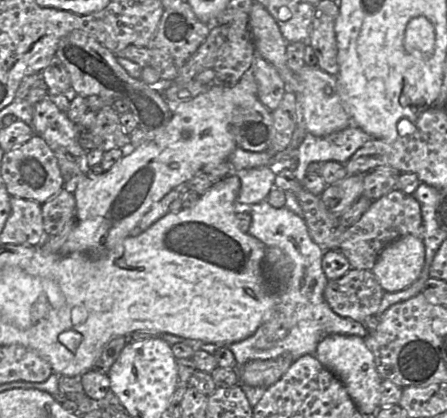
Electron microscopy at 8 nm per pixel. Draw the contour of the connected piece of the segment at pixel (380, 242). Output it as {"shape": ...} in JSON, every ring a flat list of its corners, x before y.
{"shape":[[393,189,373,201,361,218,345,230,339,251,349,260,352,269,372,270,380,252,388,244,406,235,424,239,421,207,413,195]]}

